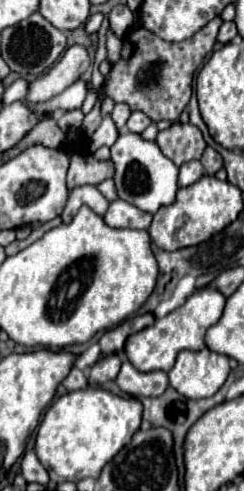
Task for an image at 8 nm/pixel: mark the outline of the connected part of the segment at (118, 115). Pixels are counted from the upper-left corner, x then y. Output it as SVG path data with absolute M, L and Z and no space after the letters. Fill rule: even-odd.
M116 103L114 111L112 111L112 119L114 119L114 123L116 123L118 129L124 131L124 125L126 125L130 113L132 113L132 111L130 111L130 107L128 107L126 103Z

